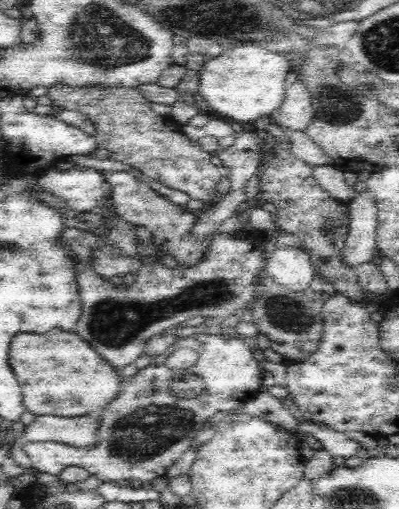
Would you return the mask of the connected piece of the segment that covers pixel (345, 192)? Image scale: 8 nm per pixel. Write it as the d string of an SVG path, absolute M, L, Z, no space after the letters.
M315 166L313 176L333 199L349 204L354 198L355 189L349 176L344 171L333 166Z

